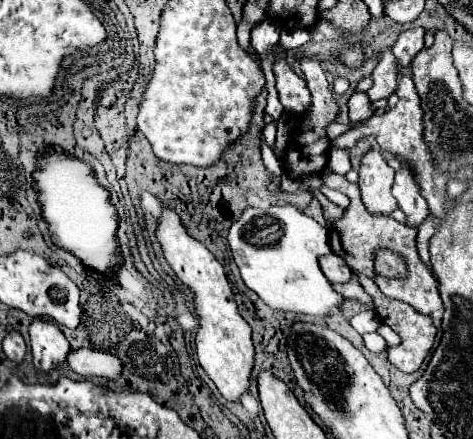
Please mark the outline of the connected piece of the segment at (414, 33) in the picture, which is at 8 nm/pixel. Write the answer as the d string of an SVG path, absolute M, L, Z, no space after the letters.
M414 27L414 29L404 31L404 33L398 37L398 41L396 41L396 45L394 45L392 51L394 51L398 63L408 69L410 63L412 63L412 59L416 57L416 53L418 53L422 47L424 47L424 29L422 29L422 27Z

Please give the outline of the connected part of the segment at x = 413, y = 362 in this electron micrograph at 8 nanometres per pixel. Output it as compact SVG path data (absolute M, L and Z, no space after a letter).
M360 275L358 281L360 281L360 285L364 287L364 291L372 297L374 309L376 309L376 315L380 317L380 321L386 323L386 325L390 325L390 327L402 337L402 343L400 343L398 347L390 347L390 349L388 349L388 361L390 361L394 367L398 367L400 371L406 371L406 373L418 371L418 367L420 367L422 361L426 359L426 355L428 355L428 351L430 351L430 347L432 347L432 343L434 343L434 339L436 339L436 333L438 333L436 327L434 327L434 323L432 323L432 319L430 319L428 315L418 313L416 309L412 309L412 305L408 305L408 303L404 303L404 301L384 297L384 295L380 293L380 289L374 285L374 281L370 281L366 275Z

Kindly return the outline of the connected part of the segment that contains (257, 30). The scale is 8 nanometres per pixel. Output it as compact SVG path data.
M266 19L252 29L252 41L250 43L260 53L262 65L268 65L268 63L274 61L272 47L278 43L278 37L280 37L278 25L274 25L274 23L266 21Z

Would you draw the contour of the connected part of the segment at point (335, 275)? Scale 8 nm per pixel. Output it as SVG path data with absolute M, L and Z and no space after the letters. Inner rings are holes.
M326 255L320 261L324 275L332 281L332 283L346 283L352 277L350 267L346 265L346 261L338 255Z

